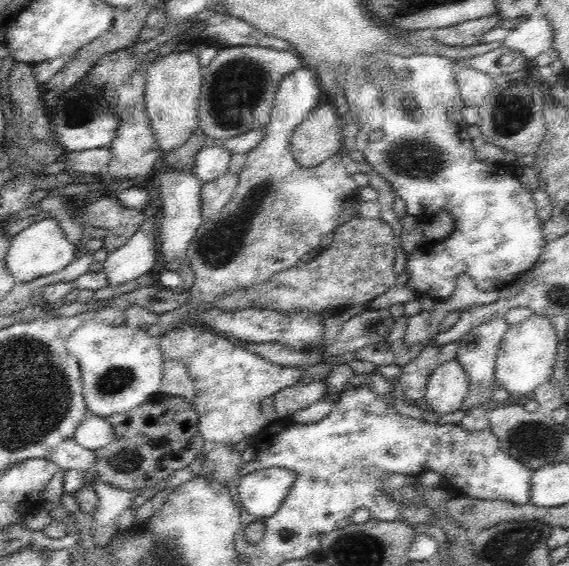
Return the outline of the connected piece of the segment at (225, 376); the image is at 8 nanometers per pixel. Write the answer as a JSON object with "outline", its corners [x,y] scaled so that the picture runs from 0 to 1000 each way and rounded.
{"outline":[[[323,572],[295,583],[288,594],[271,594],[267,599],[278,602],[288,636],[313,634],[329,647],[346,687],[339,716],[350,739],[348,758],[362,783],[418,784],[429,776],[441,777],[471,747],[457,724],[457,710],[464,703],[524,680],[538,661],[550,671],[569,671],[583,650],[569,640],[527,650],[490,645],[432,615],[411,611],[388,590],[344,583]]]}

